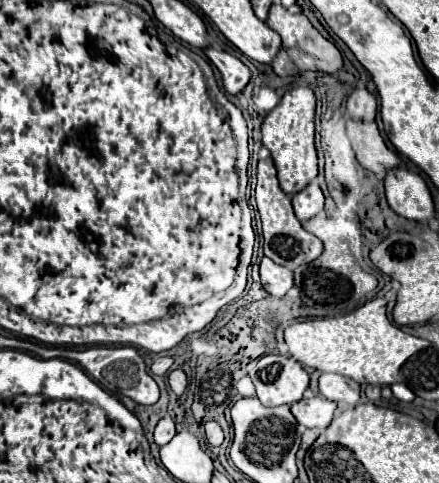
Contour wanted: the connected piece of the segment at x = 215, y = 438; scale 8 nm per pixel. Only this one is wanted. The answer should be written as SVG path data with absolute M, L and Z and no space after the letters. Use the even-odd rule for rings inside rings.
M217 421L205 423L205 435L207 435L209 445L213 445L213 447L219 447L223 443L223 429L219 427Z

